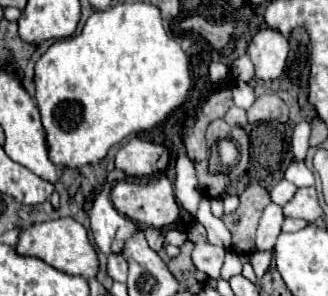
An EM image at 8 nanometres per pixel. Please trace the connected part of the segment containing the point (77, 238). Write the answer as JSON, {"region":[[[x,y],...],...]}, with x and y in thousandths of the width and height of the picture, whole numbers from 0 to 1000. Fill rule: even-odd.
{"region":[[[189,733],[189,740],[140,747],[140,753],[104,753],[104,760],[79,767],[61,794],[49,841],[67,861],[98,861],[98,868],[140,882],[165,909],[195,916],[207,929],[250,929],[256,943],[274,943],[274,936],[293,936],[305,916],[299,861],[268,807],[256,760],[220,733]]]}

